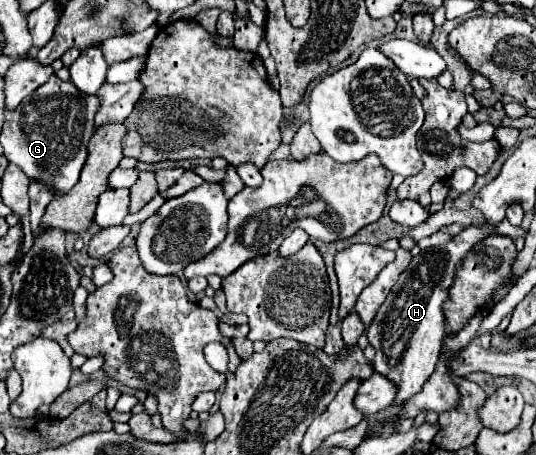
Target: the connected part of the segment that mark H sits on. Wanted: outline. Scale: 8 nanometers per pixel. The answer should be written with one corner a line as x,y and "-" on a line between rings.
469,226
445,246
429,248
417,254
407,270
391,288
385,304
377,310
373,324
367,330
369,344
377,350
373,366
375,372
387,376
397,386
393,404
401,406
415,396
435,370
441,352
441,338
445,338
443,302
449,298
449,286
461,260
483,238
493,232
493,226

